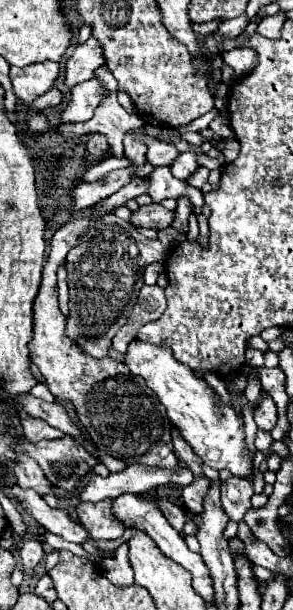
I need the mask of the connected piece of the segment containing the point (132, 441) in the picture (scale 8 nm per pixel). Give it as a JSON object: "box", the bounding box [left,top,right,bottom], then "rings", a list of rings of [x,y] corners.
{"box":[29,217,181,469],"rings":[[[89,217],[63,225],[51,239],[51,251],[43,267],[43,281],[33,303],[33,337],[29,341],[31,361],[39,367],[49,391],[75,405],[83,427],[89,431],[93,443],[107,455],[125,463],[143,463],[157,469],[181,469],[171,443],[171,421],[167,411],[145,385],[141,377],[135,377],[125,363],[111,357],[93,359],[81,353],[69,337],[65,337],[65,315],[57,303],[57,267],[65,261],[65,255],[75,247],[79,235],[87,229]]]}

